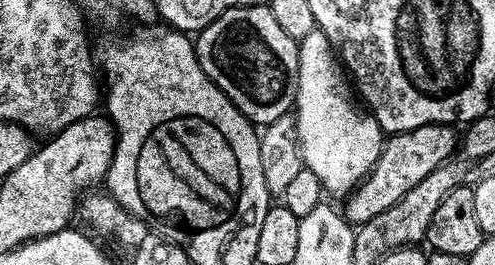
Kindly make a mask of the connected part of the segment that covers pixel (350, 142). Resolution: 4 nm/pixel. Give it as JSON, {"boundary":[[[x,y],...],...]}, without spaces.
{"boundary":[[[317,29],[308,32],[298,45],[298,78],[292,114],[304,167],[319,178],[323,192],[330,194],[331,191],[339,197],[349,195],[376,165],[384,132],[369,110],[356,102],[355,92],[328,37]]]}

